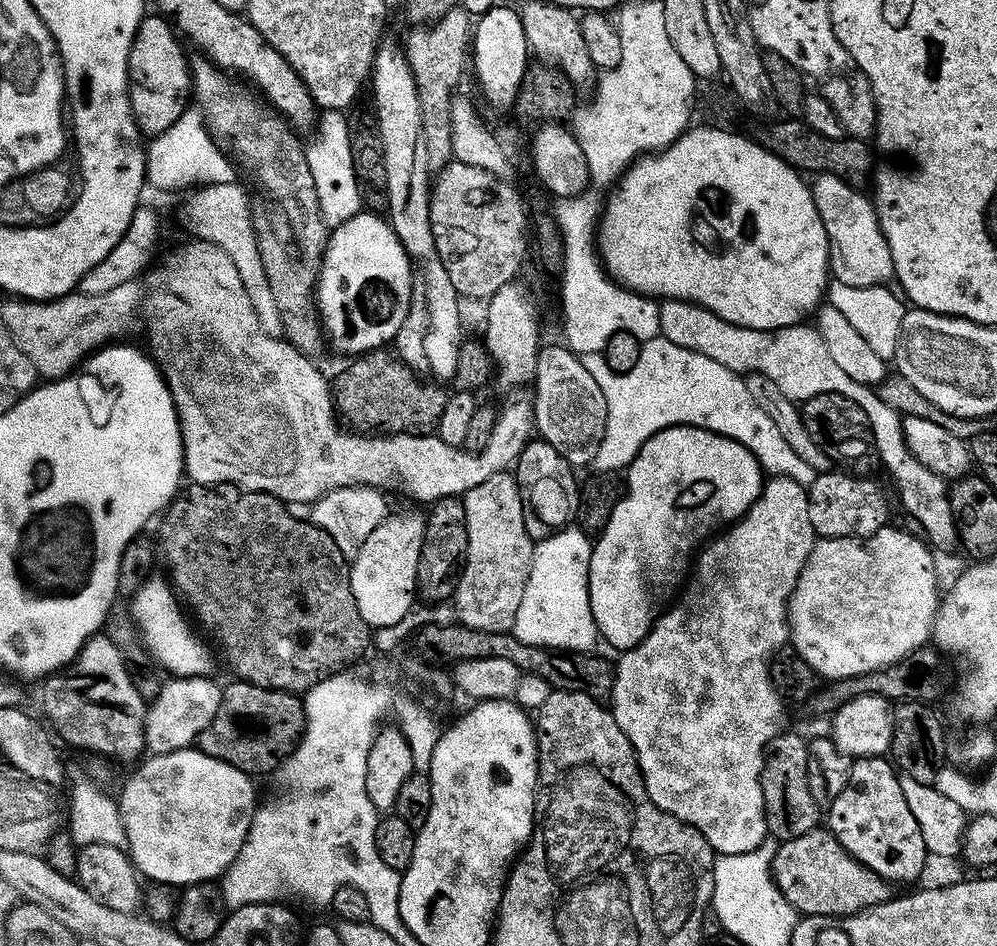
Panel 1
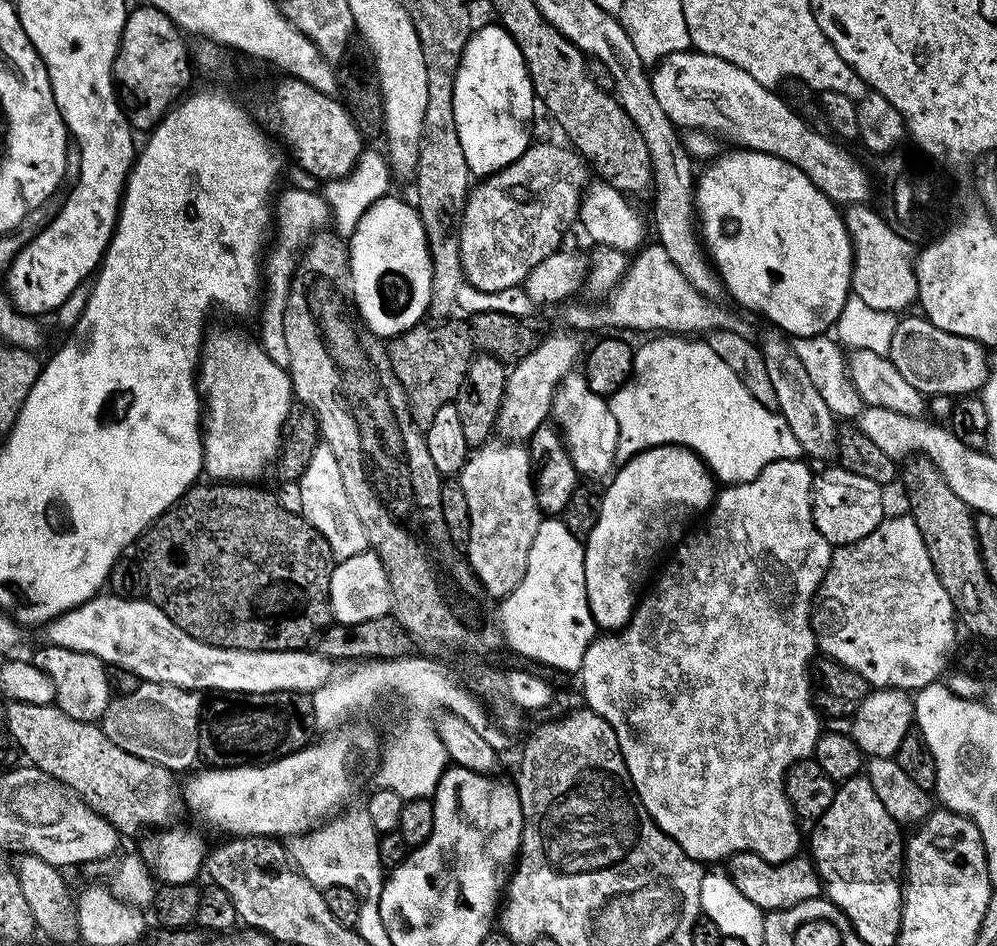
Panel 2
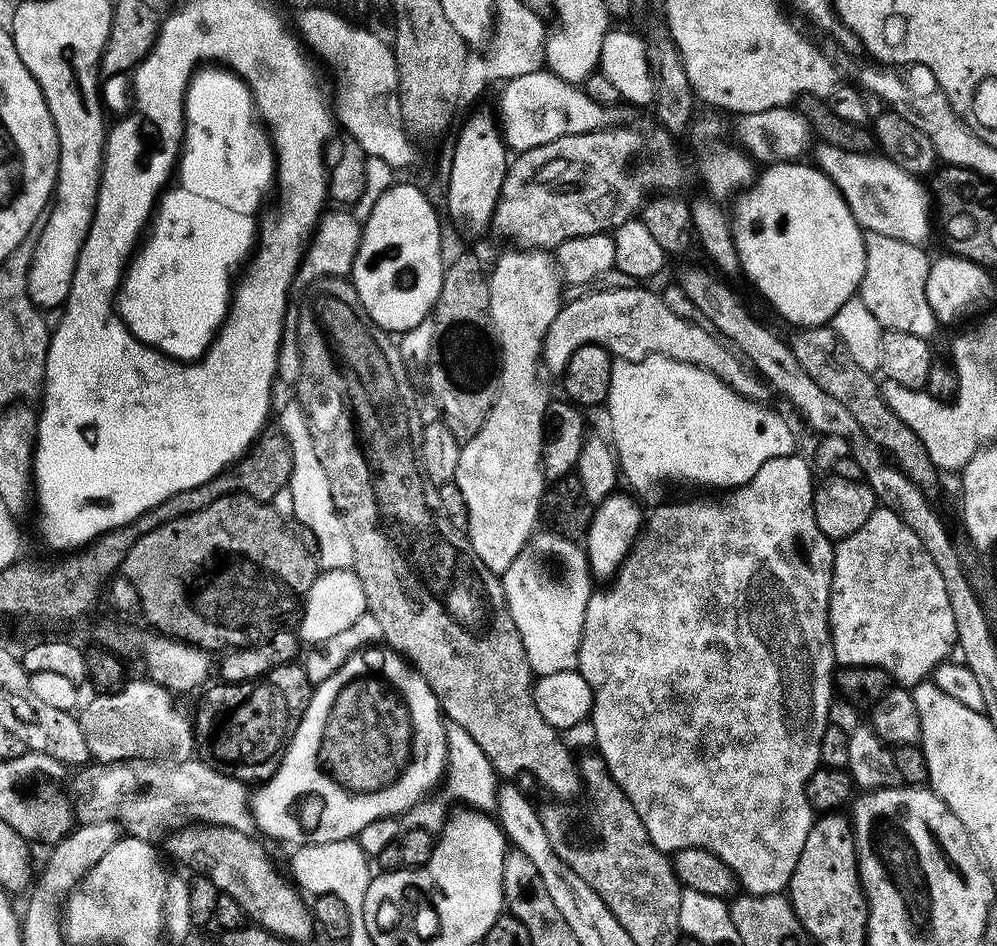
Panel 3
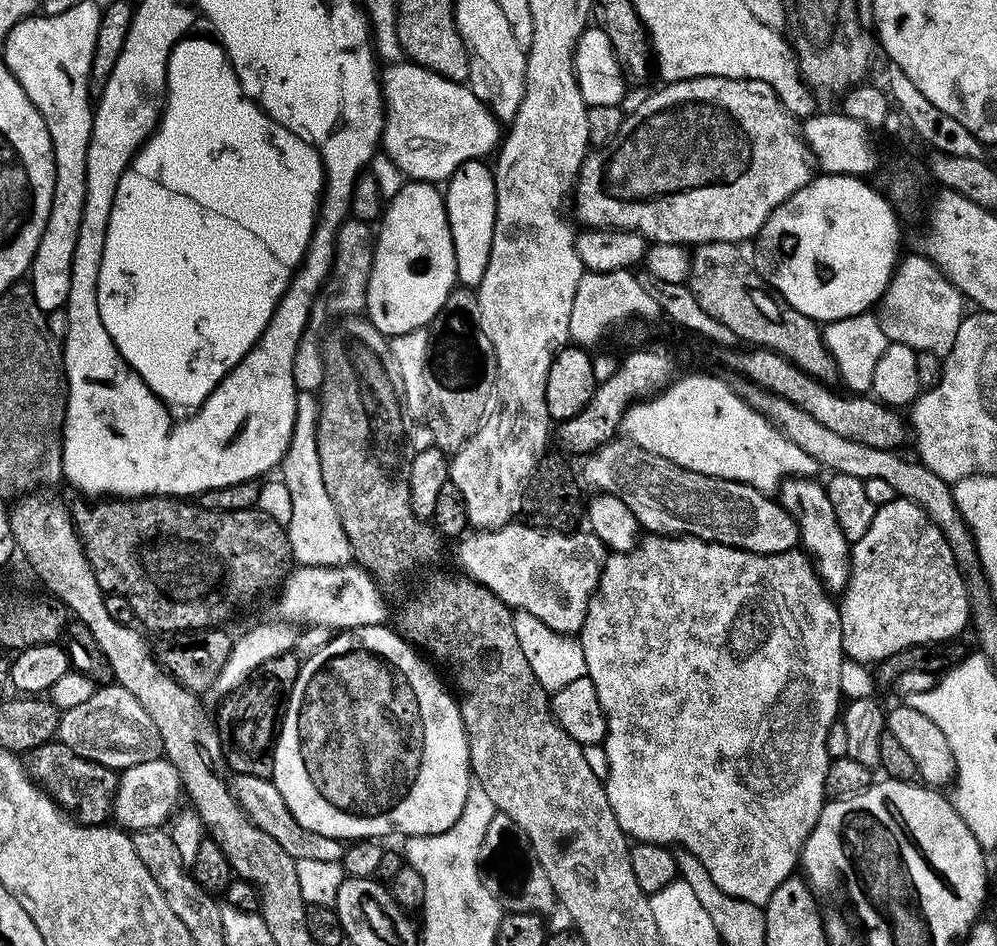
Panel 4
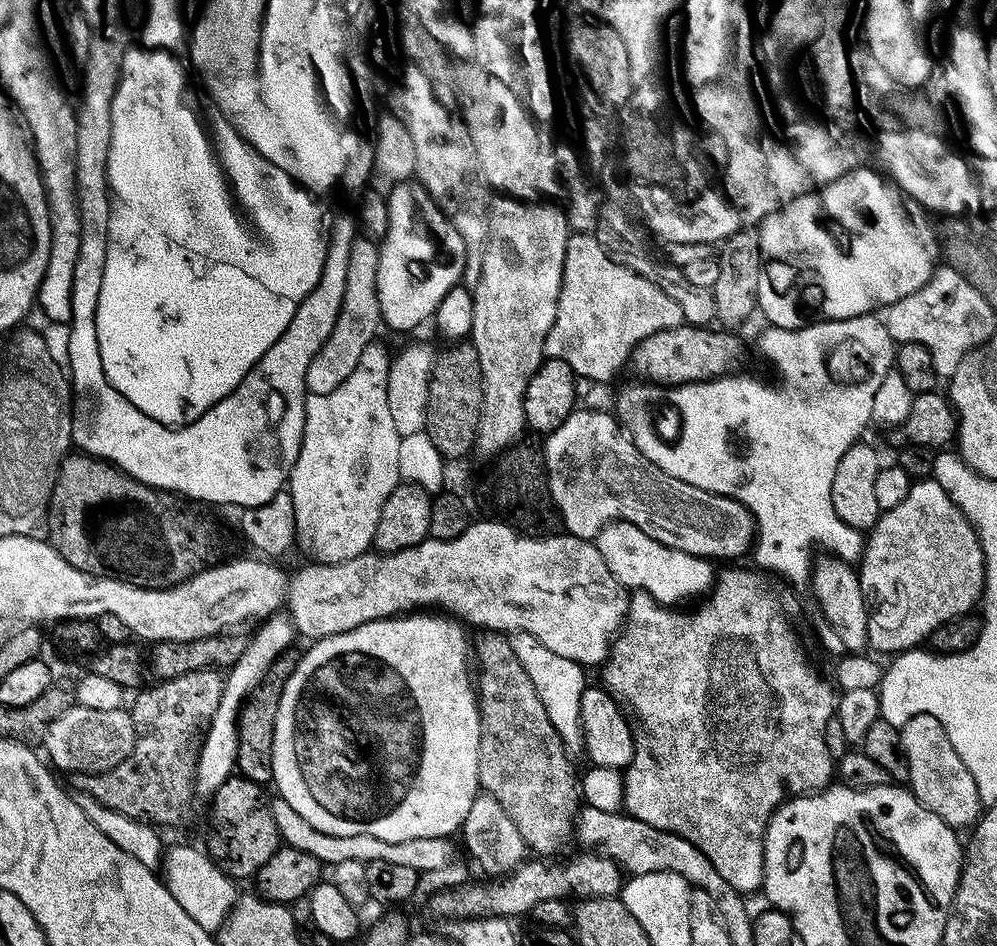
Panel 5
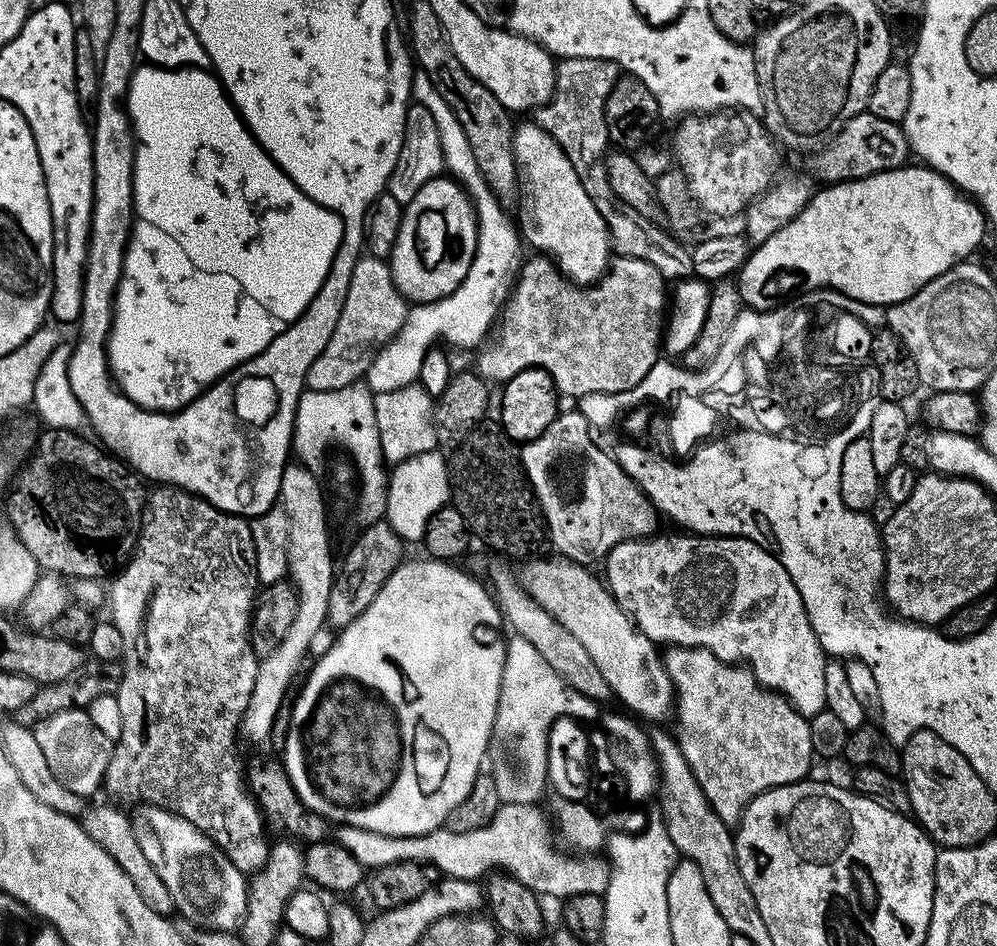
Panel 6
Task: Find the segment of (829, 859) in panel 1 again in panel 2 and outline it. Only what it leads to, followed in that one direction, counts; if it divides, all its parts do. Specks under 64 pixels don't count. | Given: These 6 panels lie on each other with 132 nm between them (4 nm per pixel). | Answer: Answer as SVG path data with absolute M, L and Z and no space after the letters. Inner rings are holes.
M736 852L727 859L726 871L738 890L765 912L789 909L800 902L817 899L822 892L816 868L811 859L802 854L797 854L782 863L770 863L753 852Z

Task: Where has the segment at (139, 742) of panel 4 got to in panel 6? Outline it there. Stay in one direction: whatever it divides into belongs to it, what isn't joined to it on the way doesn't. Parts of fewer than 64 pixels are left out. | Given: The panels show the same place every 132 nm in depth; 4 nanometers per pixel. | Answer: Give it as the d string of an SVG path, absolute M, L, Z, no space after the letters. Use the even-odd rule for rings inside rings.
M87 711L54 714L54 718L36 725L34 731L38 746L42 746L42 755L46 757L50 770L54 770L54 778L58 778L58 782L62 782L66 790L85 798L91 798L96 791L101 791L113 745L106 738L106 734L102 734L102 730L94 726Z

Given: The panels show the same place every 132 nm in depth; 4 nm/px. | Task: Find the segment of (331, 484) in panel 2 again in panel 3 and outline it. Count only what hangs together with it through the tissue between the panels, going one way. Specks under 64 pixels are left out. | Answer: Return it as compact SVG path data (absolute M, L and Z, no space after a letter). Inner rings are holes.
M299 402L286 405L280 412L280 420L279 431L283 433L289 444L290 454L293 455L293 472L287 484L290 494L294 494L292 516L299 524L305 524L314 534L316 555L321 569L329 572L343 568L351 569L354 562L354 546L350 546L350 534L346 534L346 526L334 506L326 470L322 470L322 462L318 462L314 454L314 438L310 438L304 405Z

